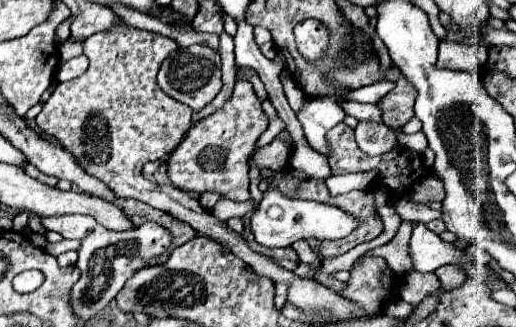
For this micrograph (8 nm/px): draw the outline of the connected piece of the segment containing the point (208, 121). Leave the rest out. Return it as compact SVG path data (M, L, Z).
M248 80L236 82L232 98L218 112L192 124L184 140L168 158L170 182L190 194L216 190L230 200L248 200L248 158L256 140L268 128L268 116L260 104L262 100L256 96Z

